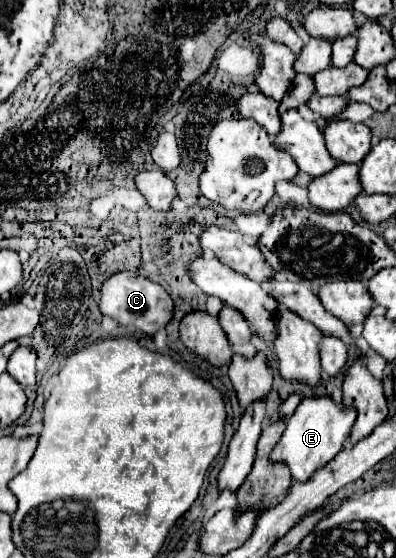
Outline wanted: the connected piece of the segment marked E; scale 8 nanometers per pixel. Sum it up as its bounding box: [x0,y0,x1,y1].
[270,398,356,482]

